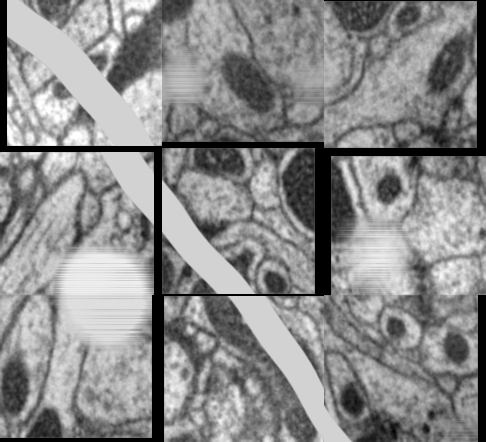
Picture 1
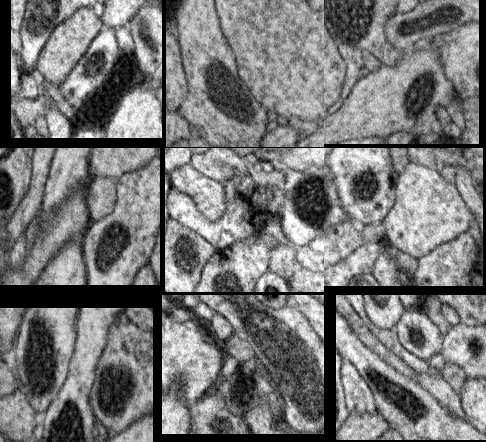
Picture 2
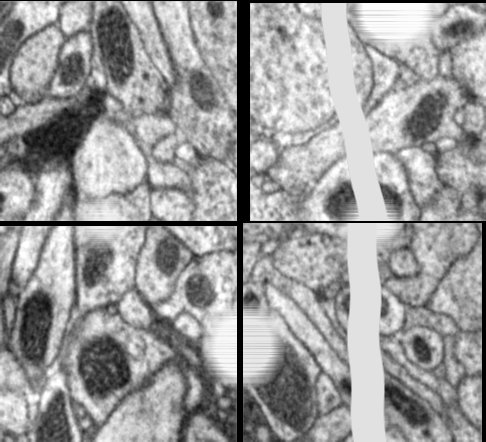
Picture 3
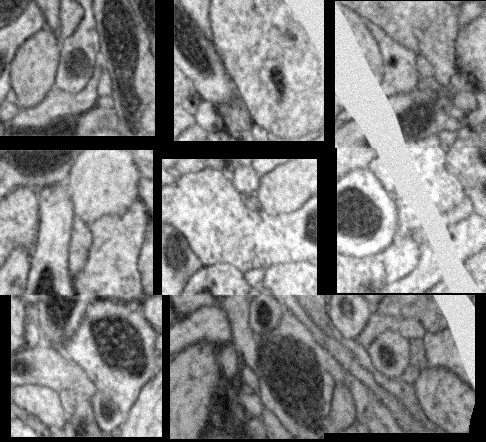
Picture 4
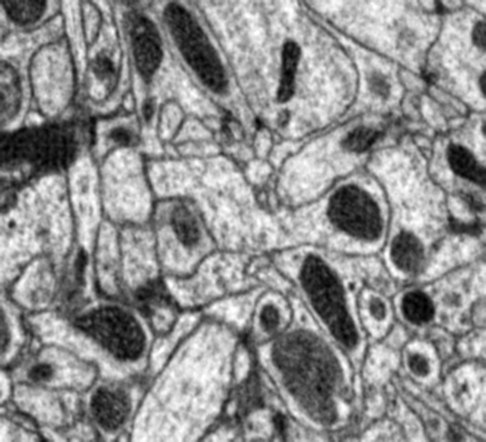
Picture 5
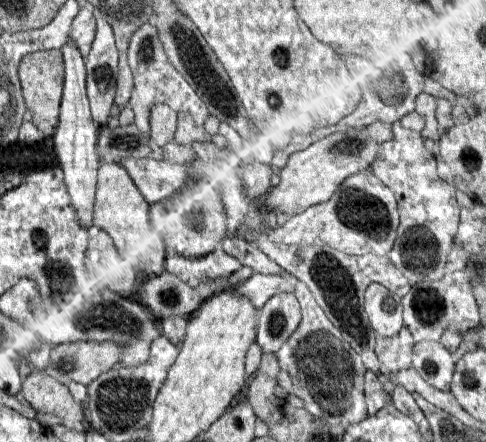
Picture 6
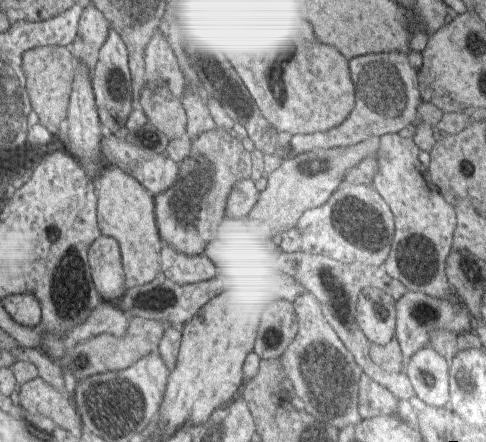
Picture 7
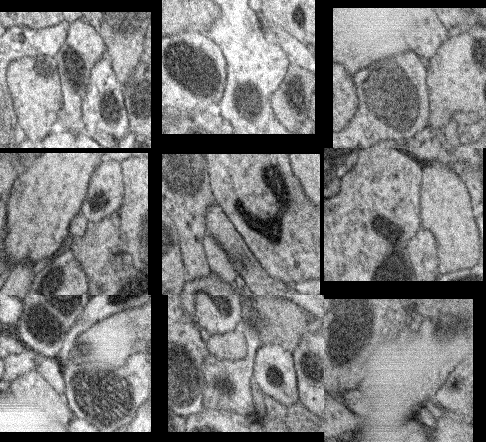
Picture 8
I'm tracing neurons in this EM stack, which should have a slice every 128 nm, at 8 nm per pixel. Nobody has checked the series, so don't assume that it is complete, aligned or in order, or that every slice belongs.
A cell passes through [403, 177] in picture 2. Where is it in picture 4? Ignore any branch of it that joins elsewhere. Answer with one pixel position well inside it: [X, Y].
[467, 239]

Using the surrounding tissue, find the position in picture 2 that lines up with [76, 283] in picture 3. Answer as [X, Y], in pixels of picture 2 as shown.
[92, 268]

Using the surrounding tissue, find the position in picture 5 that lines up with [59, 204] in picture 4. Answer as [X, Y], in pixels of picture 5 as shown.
[86, 191]

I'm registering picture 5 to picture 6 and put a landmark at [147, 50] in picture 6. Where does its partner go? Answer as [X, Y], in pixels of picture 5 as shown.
[154, 45]

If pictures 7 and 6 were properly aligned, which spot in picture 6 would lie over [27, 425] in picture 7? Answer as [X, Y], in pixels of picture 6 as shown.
[34, 420]

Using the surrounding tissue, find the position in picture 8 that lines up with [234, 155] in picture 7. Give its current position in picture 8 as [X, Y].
[382, 307]

